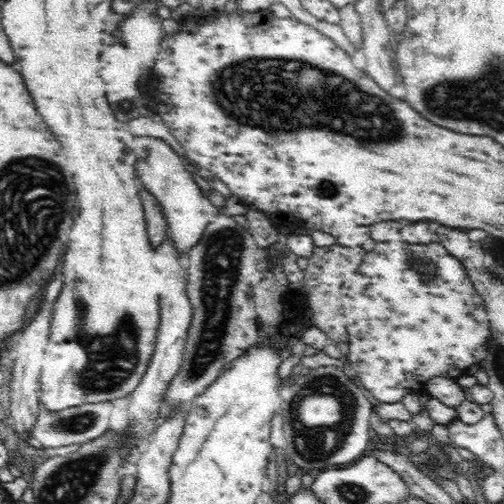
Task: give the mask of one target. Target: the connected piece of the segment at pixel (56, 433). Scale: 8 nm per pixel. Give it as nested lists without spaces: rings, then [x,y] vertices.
[[[110,401],[84,403],[59,410],[57,413],[40,406],[29,440],[34,443],[36,448],[40,449],[68,446],[74,443],[84,444],[84,442],[96,440],[108,431],[108,420],[110,420],[112,408],[114,406],[110,404]]]

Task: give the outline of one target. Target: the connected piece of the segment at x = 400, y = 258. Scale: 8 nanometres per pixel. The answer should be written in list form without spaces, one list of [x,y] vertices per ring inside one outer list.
[[[402,239],[392,240],[392,242],[374,240],[374,248],[370,248],[370,252],[362,252],[362,260],[358,260],[358,264],[356,264],[356,274],[342,271],[342,280],[338,280],[338,312],[342,312],[343,323],[348,326],[348,332],[350,332],[350,342],[347,343],[349,351],[346,358],[353,370],[356,371],[356,377],[359,378],[361,384],[372,393],[375,399],[384,403],[400,403],[404,396],[420,395],[420,392],[424,392],[425,382],[430,377],[444,377],[456,381],[459,376],[466,374],[462,373],[464,368],[468,368],[470,364],[480,362],[484,358],[482,352],[484,352],[486,340],[482,340],[480,334],[488,334],[488,326],[484,322],[486,316],[484,316],[482,304],[484,304],[484,300],[480,295],[478,296],[478,291],[464,270],[464,266],[460,264],[460,260],[450,256],[442,248],[442,244],[438,244],[438,242],[410,244],[410,242]]]

